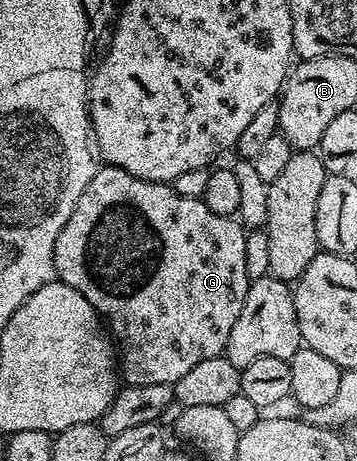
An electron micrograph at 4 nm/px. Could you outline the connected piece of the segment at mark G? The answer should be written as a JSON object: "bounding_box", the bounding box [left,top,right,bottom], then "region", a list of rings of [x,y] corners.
{"bounding_box":[55,165,251,385],"region":[[[103,165],[96,170],[93,181],[85,185],[85,193],[81,193],[69,221],[65,221],[65,227],[57,237],[55,273],[62,282],[68,283],[70,287],[77,289],[77,293],[86,297],[89,305],[93,305],[93,309],[99,314],[100,320],[109,328],[117,348],[117,367],[124,384],[174,385],[178,379],[185,377],[185,373],[189,373],[189,369],[193,369],[193,365],[209,361],[209,357],[217,357],[226,352],[229,333],[233,333],[233,324],[241,313],[241,305],[245,305],[245,293],[251,284],[251,279],[245,273],[246,240],[247,231],[238,218],[213,213],[213,209],[205,206],[202,199],[181,197],[181,193],[177,193],[174,186],[138,179],[125,173],[125,169]]]}

